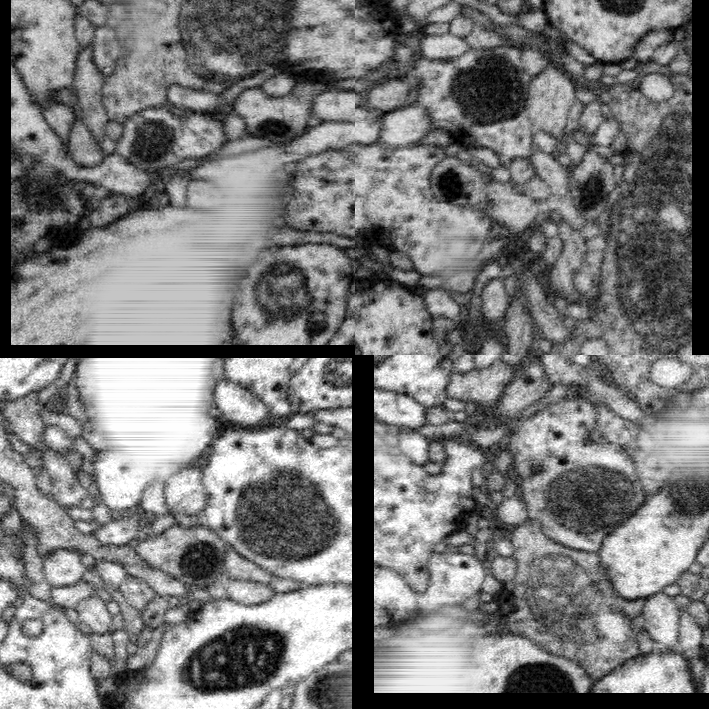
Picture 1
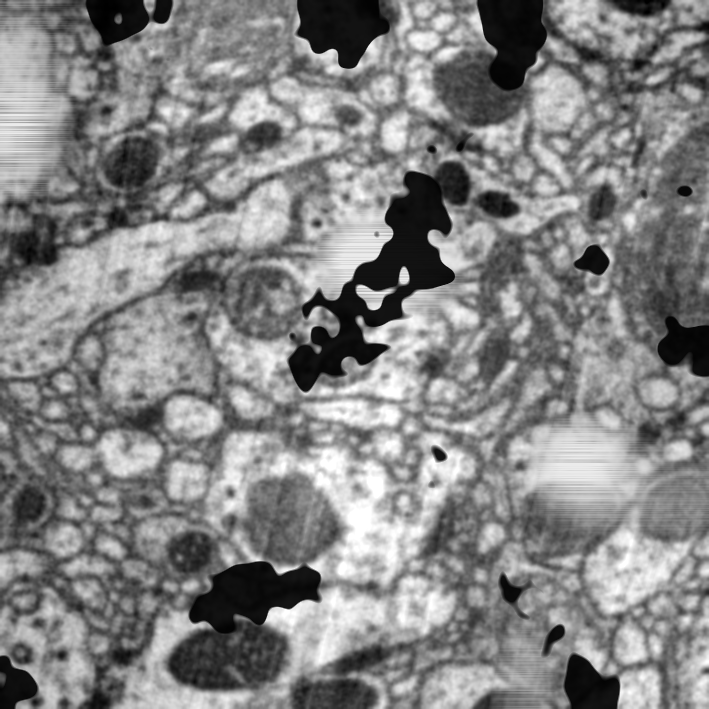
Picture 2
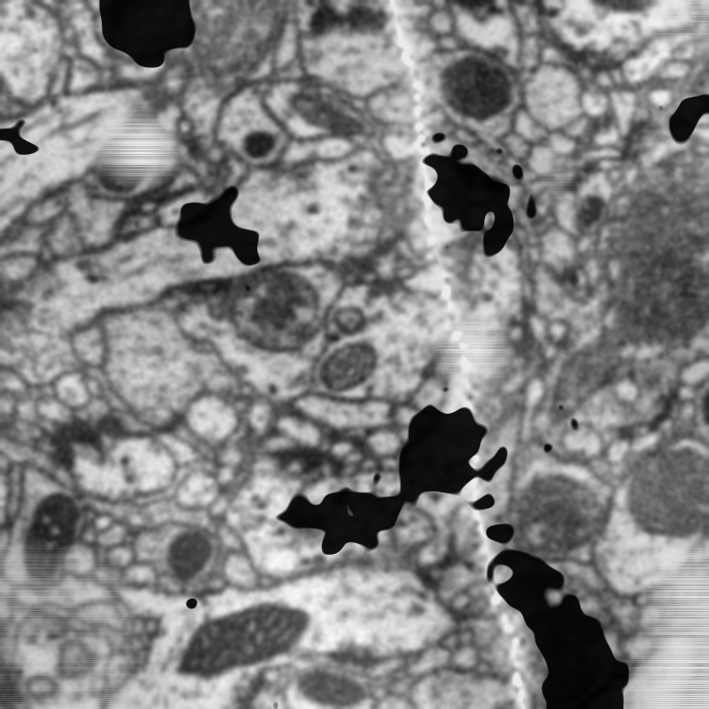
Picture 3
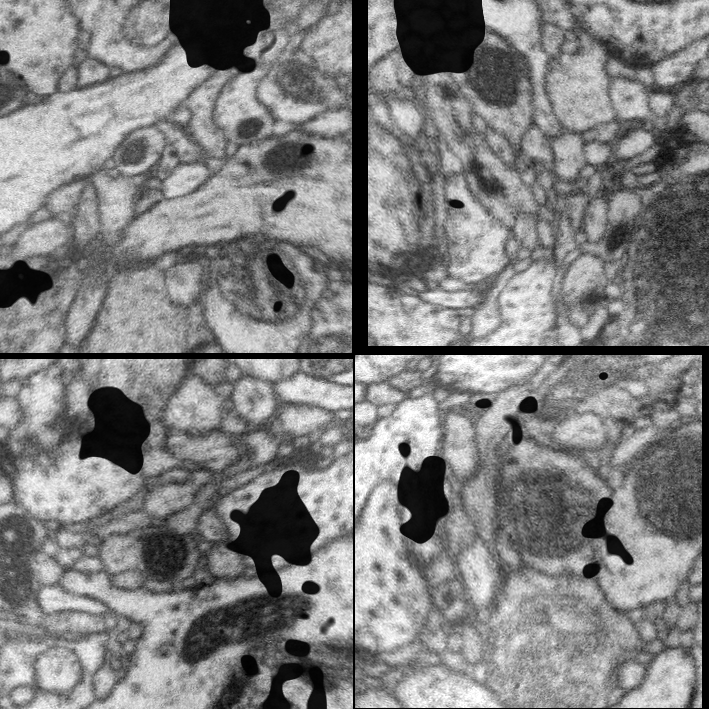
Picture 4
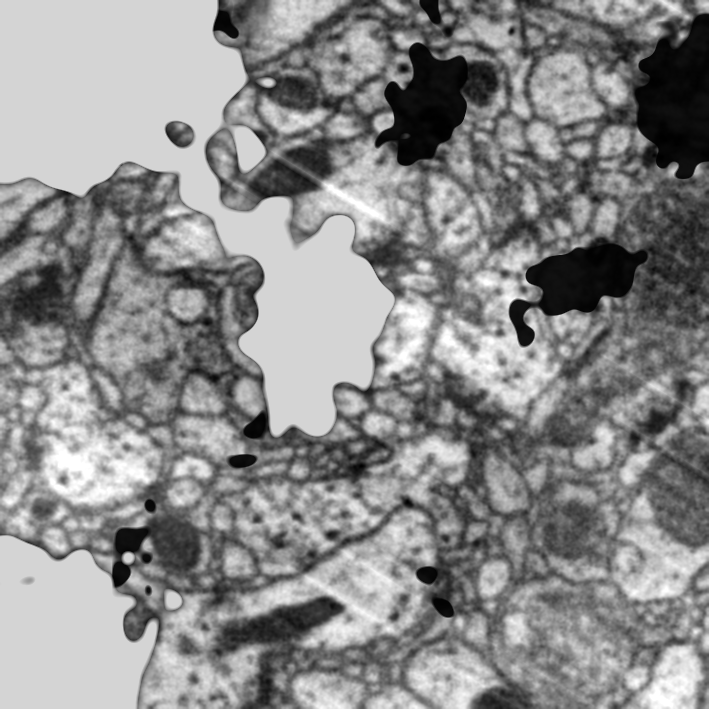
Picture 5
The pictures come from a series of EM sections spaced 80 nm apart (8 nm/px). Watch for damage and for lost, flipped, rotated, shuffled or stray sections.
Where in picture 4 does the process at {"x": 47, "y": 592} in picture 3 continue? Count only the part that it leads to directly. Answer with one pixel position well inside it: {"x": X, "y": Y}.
{"x": 53, "y": 599}

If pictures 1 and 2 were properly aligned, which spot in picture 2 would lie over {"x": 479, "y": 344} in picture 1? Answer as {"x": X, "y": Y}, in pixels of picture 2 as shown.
{"x": 500, "y": 342}

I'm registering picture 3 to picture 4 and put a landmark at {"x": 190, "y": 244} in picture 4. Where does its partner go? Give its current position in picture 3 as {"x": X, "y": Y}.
{"x": 200, "y": 281}

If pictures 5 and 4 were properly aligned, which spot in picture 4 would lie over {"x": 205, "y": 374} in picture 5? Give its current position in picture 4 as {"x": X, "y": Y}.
{"x": 201, "y": 371}

